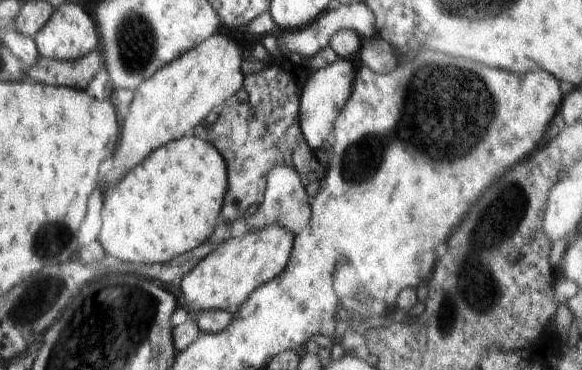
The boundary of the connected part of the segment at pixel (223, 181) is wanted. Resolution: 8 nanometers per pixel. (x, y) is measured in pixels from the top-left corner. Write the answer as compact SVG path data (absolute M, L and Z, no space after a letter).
M195 135L167 142L151 152L137 168L127 172L115 186L103 187L99 244L105 255L119 260L129 260L133 264L165 264L179 254L197 248L211 236L227 191L227 166L214 145Z

